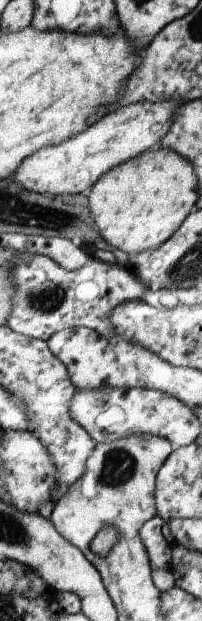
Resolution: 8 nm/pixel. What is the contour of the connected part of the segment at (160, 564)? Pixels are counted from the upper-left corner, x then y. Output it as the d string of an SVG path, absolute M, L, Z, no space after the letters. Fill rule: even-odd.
M157 513L142 525L139 534L150 555L151 568L170 569L172 548L176 545L176 541L169 530L169 524Z

